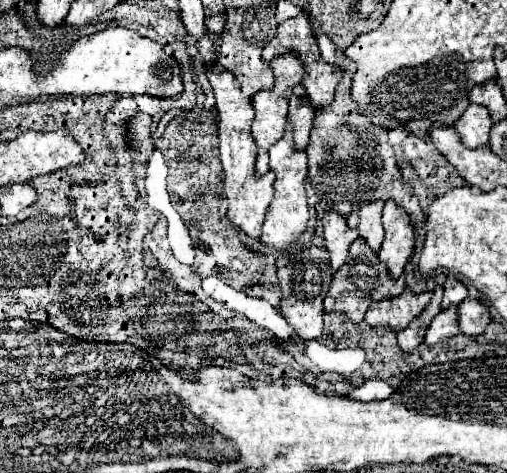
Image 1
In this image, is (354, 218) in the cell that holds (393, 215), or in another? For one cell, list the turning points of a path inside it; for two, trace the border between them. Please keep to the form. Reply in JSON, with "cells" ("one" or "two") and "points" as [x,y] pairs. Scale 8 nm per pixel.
{"cells":"two","points":[[378,253],[385,236],[384,223],[382,220],[385,203]]}

